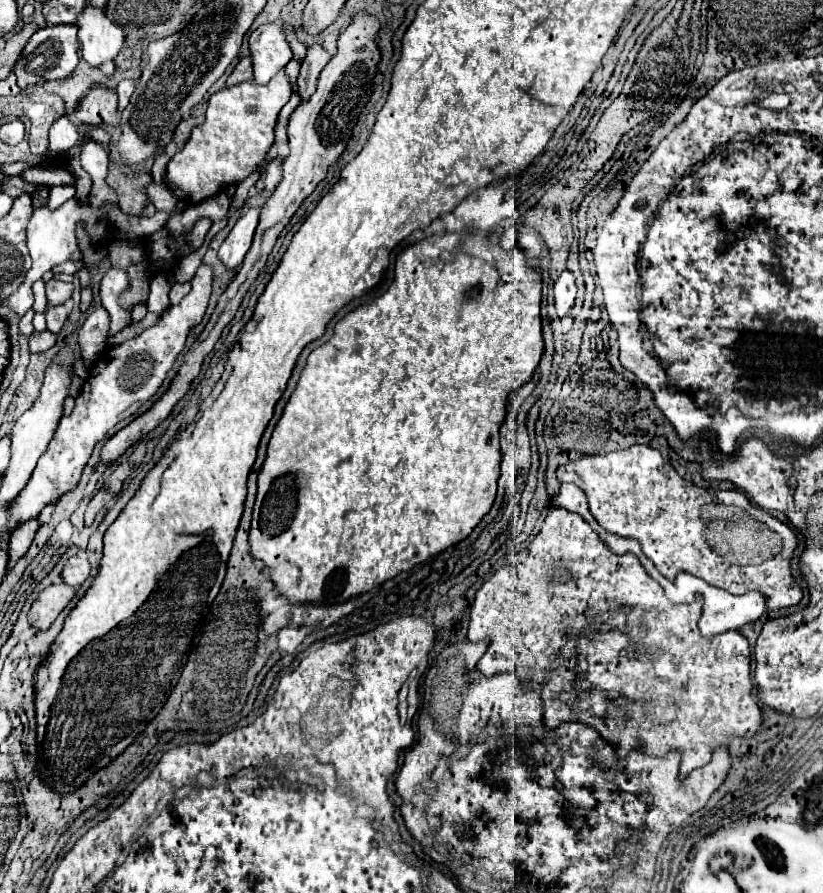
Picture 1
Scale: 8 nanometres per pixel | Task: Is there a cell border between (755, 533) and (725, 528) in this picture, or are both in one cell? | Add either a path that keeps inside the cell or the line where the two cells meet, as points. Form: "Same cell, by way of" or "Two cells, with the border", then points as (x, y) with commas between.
Same cell, by way of (739, 532)

